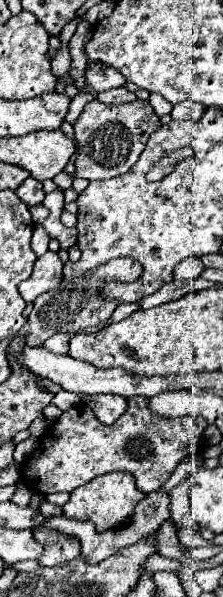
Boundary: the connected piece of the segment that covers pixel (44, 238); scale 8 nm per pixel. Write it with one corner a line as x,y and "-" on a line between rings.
35,226
35,230
33,230
33,238
31,238
31,248
33,248
33,252
37,254
37,256
43,256
45,252
47,252
47,244
49,244
49,236
47,236
47,232
43,230
43,226

